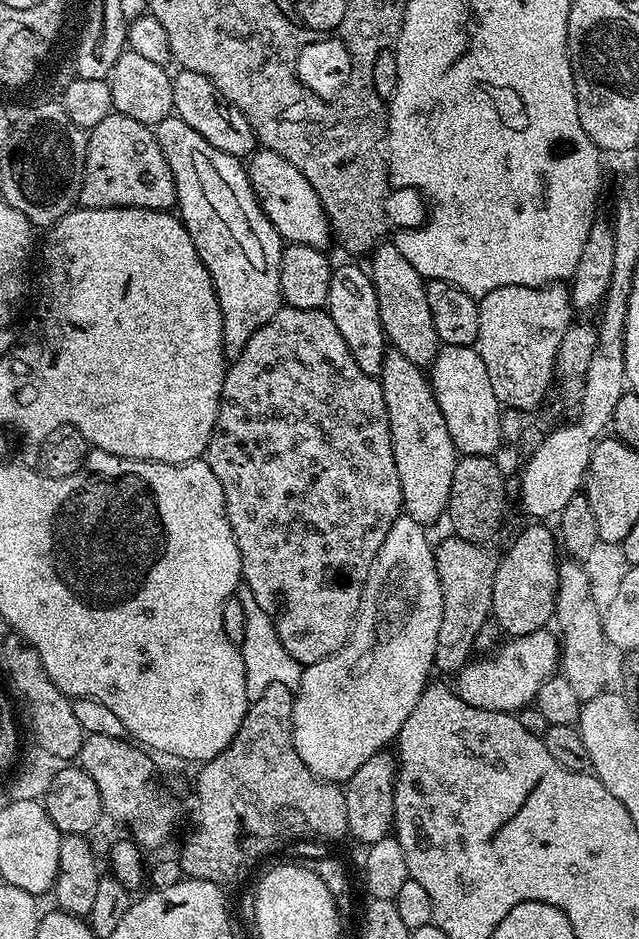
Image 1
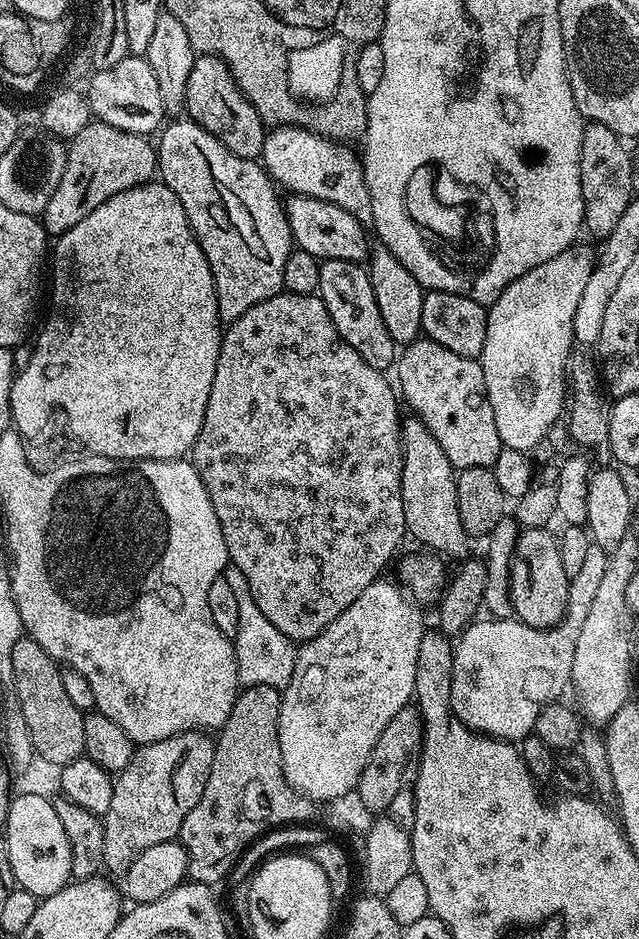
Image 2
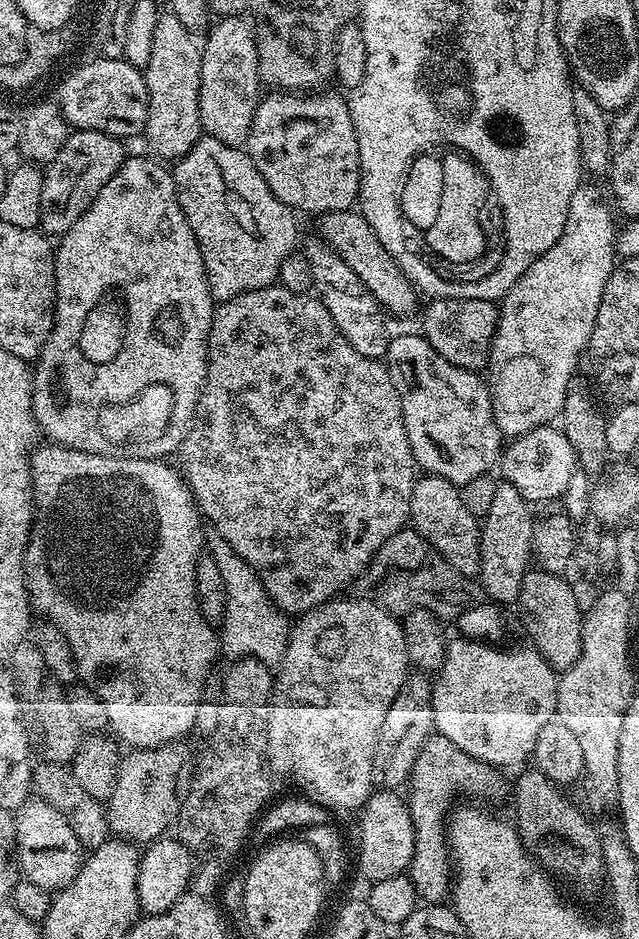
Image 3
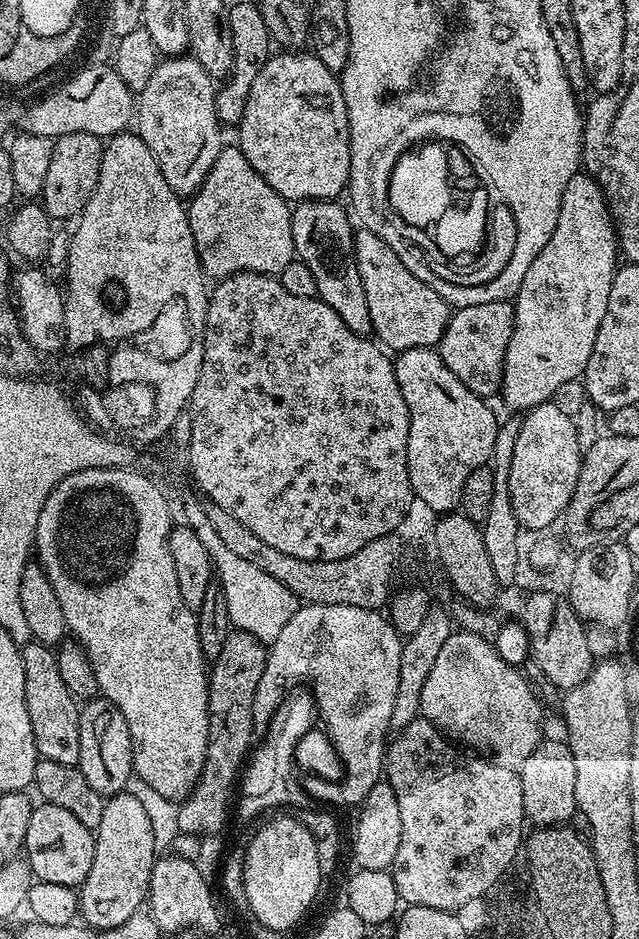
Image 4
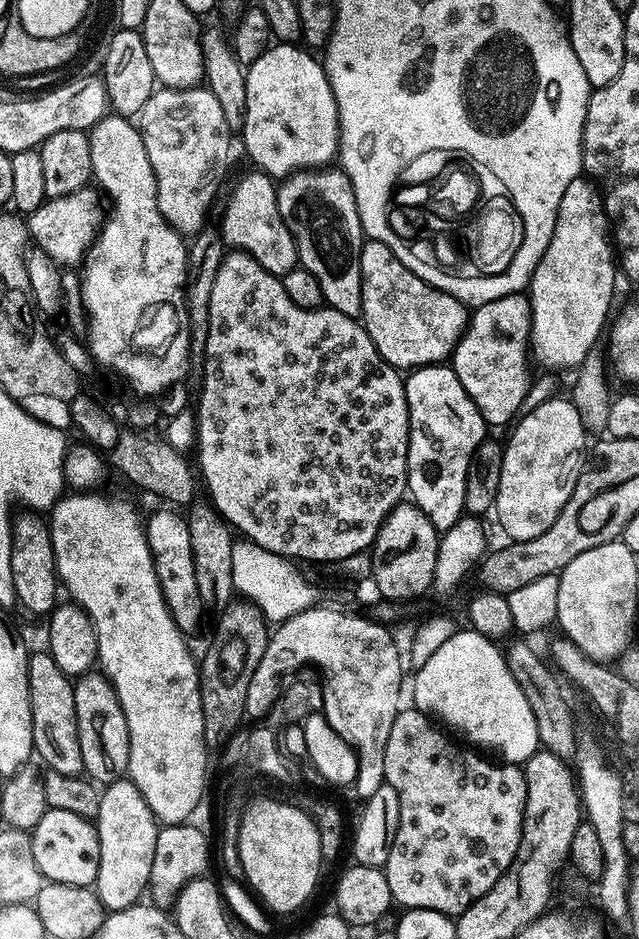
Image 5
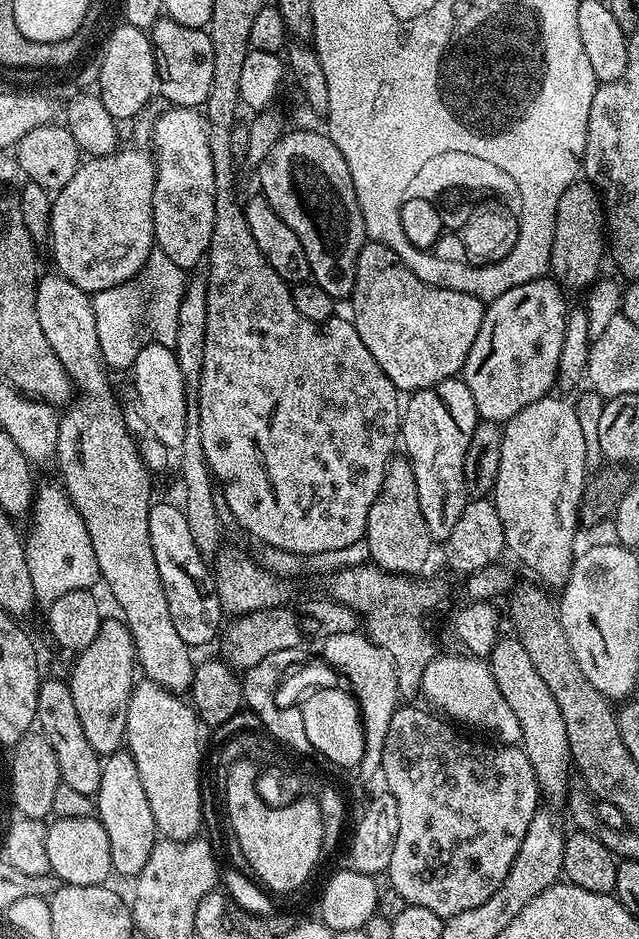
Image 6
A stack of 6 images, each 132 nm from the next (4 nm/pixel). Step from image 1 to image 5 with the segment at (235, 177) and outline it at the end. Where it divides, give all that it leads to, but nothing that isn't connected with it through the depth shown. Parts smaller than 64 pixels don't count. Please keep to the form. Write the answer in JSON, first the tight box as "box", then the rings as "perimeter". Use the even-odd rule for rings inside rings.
{"box":[222,170,298,278],"perimeter":[[[252,170],[249,176],[242,177],[228,198],[222,231],[229,249],[250,254],[270,274],[282,278],[291,268],[297,267],[298,257],[292,232],[286,226],[282,214],[278,214],[276,189],[273,177],[267,172]]]}

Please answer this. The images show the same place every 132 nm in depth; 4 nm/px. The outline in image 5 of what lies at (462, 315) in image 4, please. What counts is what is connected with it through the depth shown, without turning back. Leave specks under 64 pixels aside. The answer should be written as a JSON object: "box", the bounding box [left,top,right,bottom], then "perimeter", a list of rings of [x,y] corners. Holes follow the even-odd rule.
{"box":[450,292,534,425],"perimeter":[[[515,292],[506,298],[486,302],[481,308],[475,309],[471,313],[468,329],[450,357],[450,367],[458,374],[458,382],[462,382],[462,386],[466,390],[466,394],[470,394],[474,406],[478,406],[485,425],[508,423],[511,425],[517,419],[519,407],[534,379],[533,373],[528,373],[531,339],[532,302],[527,295]]]}

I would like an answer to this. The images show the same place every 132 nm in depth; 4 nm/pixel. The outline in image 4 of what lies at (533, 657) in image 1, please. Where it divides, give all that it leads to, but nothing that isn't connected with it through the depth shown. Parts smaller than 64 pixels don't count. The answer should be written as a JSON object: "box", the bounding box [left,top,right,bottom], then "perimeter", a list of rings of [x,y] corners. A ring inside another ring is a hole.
{"box":[420,631,544,770],"perimeter":[[[453,631],[438,653],[438,659],[430,670],[430,678],[426,678],[426,686],[422,686],[420,716],[440,729],[445,737],[461,745],[469,744],[472,747],[469,749],[483,754],[492,763],[519,770],[522,762],[526,762],[526,758],[530,758],[530,754],[534,754],[536,747],[542,743],[540,719],[544,716],[540,709],[540,700],[532,693],[532,688],[522,672],[519,667],[512,667],[503,661],[495,647],[484,641],[481,635]]]}

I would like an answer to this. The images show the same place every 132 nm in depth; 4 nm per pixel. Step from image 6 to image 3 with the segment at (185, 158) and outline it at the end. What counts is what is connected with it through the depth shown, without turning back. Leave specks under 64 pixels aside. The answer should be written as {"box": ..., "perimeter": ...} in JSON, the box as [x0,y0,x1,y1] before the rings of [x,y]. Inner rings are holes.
{"box":[142,14,202,162],"perimeter":[[[161,14],[154,29],[150,62],[142,69],[148,91],[148,121],[144,132],[157,152],[153,153],[168,162],[179,160],[202,139],[198,110],[202,78],[201,45],[192,36],[195,36],[193,29],[184,26],[176,16]]]}

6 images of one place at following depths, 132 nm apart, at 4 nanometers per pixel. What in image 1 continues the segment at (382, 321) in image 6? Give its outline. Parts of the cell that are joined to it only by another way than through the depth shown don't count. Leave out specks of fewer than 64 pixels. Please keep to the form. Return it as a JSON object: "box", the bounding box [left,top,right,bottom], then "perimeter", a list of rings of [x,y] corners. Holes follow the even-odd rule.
{"box":[246,150,333,250],"perimeter":[[[267,150],[252,153],[246,164],[248,181],[260,203],[260,209],[280,235],[281,241],[288,244],[305,244],[321,250],[333,243],[332,227],[328,224],[326,214],[322,210],[322,202],[318,202],[318,194],[314,194],[314,186],[302,178],[302,170],[290,166],[282,154]]]}

